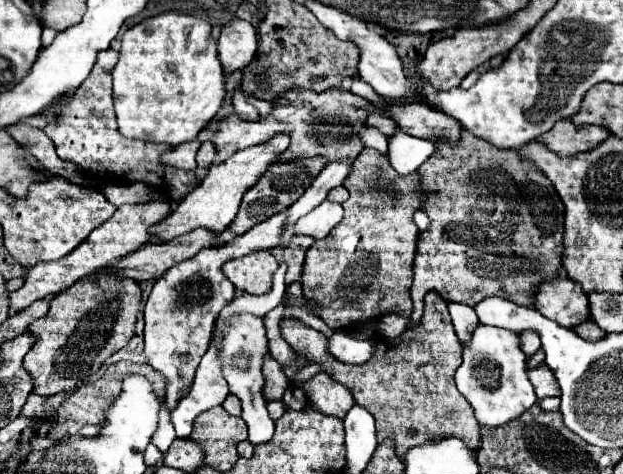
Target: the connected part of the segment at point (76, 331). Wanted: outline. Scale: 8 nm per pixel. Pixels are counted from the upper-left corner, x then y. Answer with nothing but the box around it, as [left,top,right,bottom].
[23,272,141,396]

